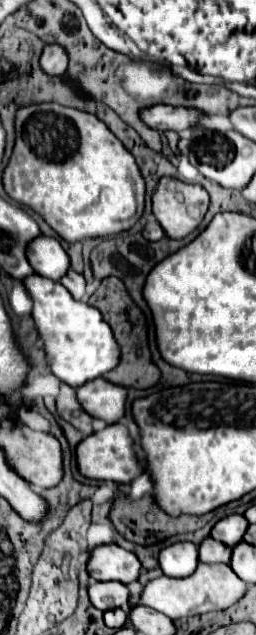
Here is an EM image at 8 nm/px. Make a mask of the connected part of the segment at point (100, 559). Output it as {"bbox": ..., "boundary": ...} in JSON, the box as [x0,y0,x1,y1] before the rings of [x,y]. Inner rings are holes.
{"bbox":[87,544,139,584],"boundary":[[[101,544],[91,552],[87,572],[95,580],[117,580],[129,584],[139,578],[139,560],[133,552],[117,544]]]}

